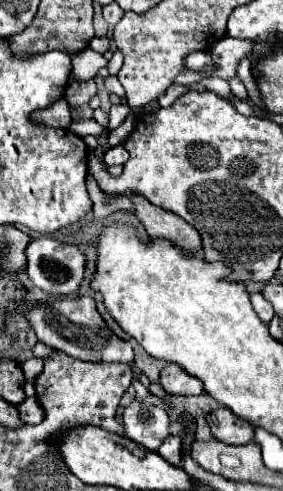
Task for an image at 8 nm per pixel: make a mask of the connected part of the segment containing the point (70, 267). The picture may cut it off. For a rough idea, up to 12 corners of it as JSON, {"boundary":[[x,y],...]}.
{"boundary":[[53,238],[27,246],[29,280],[45,294],[75,294],[87,258]]}

